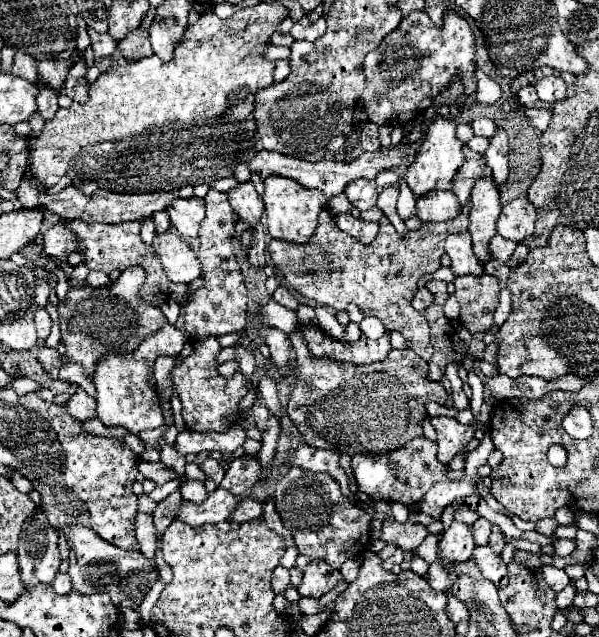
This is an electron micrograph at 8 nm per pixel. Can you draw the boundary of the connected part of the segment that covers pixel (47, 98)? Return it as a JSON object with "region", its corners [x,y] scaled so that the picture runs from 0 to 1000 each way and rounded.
{"region":[[[67,133],[67,146],[63,146],[63,177],[70,181],[73,190],[83,190],[93,174],[97,174],[93,146],[83,137]]]}

